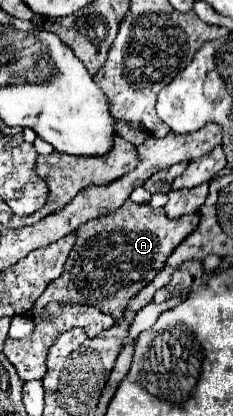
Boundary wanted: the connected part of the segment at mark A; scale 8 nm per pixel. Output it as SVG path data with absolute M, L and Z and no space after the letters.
M127 200L123 206L125 212L119 210L79 226L79 230L75 232L75 246L71 248L65 262L65 270L45 288L45 292L33 304L33 318L45 318L47 304L59 302L95 306L103 314L111 314L119 320L129 298L155 278L155 274L163 268L167 256L175 250L175 246L199 224L197 214L171 220L165 218L165 212L161 208L157 210L149 204L135 204Z

